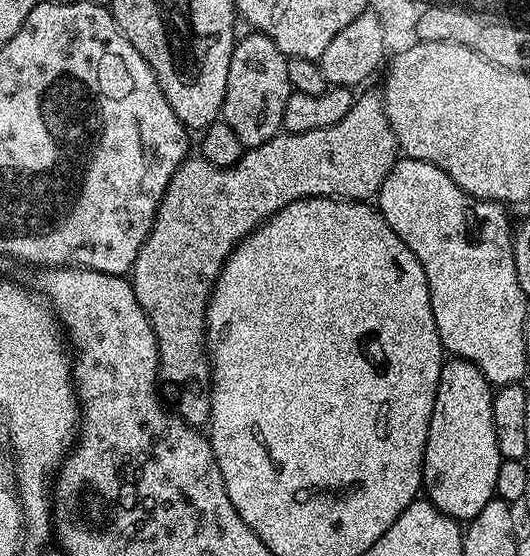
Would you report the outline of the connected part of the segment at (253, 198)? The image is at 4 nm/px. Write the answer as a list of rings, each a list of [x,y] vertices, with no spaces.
[[[360,95],[358,99],[356,99],[353,107],[349,110],[349,114],[345,118],[341,118],[341,122],[337,122],[337,126],[325,126],[321,130],[309,130],[305,134],[283,132],[280,135],[274,136],[272,140],[265,142],[261,146],[246,149],[241,159],[228,168],[218,168],[209,162],[205,162],[202,158],[188,158],[184,160],[183,165],[173,174],[173,178],[161,198],[159,209],[155,212],[153,226],[149,230],[149,234],[145,238],[145,242],[141,246],[141,250],[137,254],[137,258],[133,262],[129,273],[129,279],[133,286],[133,294],[137,294],[137,302],[141,302],[141,310],[145,310],[145,314],[153,326],[153,334],[157,338],[157,350],[159,351],[159,382],[157,387],[162,399],[165,401],[166,407],[170,409],[170,411],[181,417],[187,424],[194,424],[196,426],[206,425],[211,419],[211,361],[207,350],[207,303],[211,300],[211,291],[215,288],[215,279],[219,277],[223,263],[231,257],[231,251],[234,250],[250,232],[254,232],[260,224],[264,224],[267,220],[271,219],[272,216],[276,216],[285,206],[289,206],[298,200],[308,200],[314,196],[329,196],[340,200],[367,202],[372,198],[378,197],[381,186],[389,174],[389,170],[393,170],[393,166],[396,160],[400,159],[400,156],[399,144],[395,140],[391,123],[383,109],[382,99],[380,99],[378,95]]]

